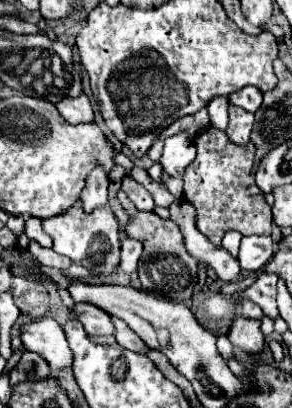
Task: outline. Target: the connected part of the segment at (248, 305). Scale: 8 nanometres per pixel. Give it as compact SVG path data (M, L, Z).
M244 300L242 302L242 306L240 306L240 312L242 312L242 316L246 316L246 318L262 318L264 314L262 314L262 310L258 308L258 304L254 304L254 302L250 302L250 300Z

